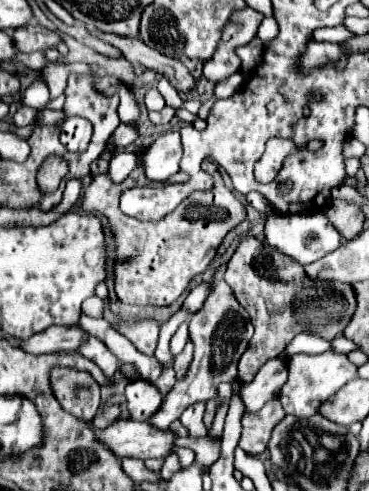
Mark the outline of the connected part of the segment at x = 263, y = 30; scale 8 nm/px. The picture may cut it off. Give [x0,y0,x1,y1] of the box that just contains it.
[257,17,278,47]

